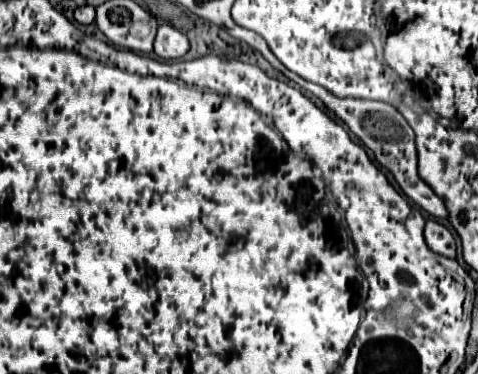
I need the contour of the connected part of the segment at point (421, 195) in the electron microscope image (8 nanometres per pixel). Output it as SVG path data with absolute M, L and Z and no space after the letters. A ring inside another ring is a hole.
M287 68L283 70L283 74L285 74L289 80L297 82L303 90L315 94L331 112L335 112L335 116L341 118L341 120L349 126L349 130L351 130L367 148L373 150L375 160L395 176L399 188L403 190L403 194L405 194L409 200L413 200L415 204L419 204L423 210L427 210L427 212L429 212L431 216L435 216L435 218L447 218L447 216L449 216L449 212L447 212L447 208L445 208L445 202L427 186L427 182L423 182L421 178L417 178L415 134L413 134L411 126L407 124L407 120L397 112L397 108L393 108L391 104L373 102L373 100L335 98L335 96L329 94L325 88L321 88L321 86L317 86L317 84L311 84L311 82L307 82L307 80L303 80L303 78L299 78L297 74L289 72ZM365 122L367 122L367 134L365 134Z

